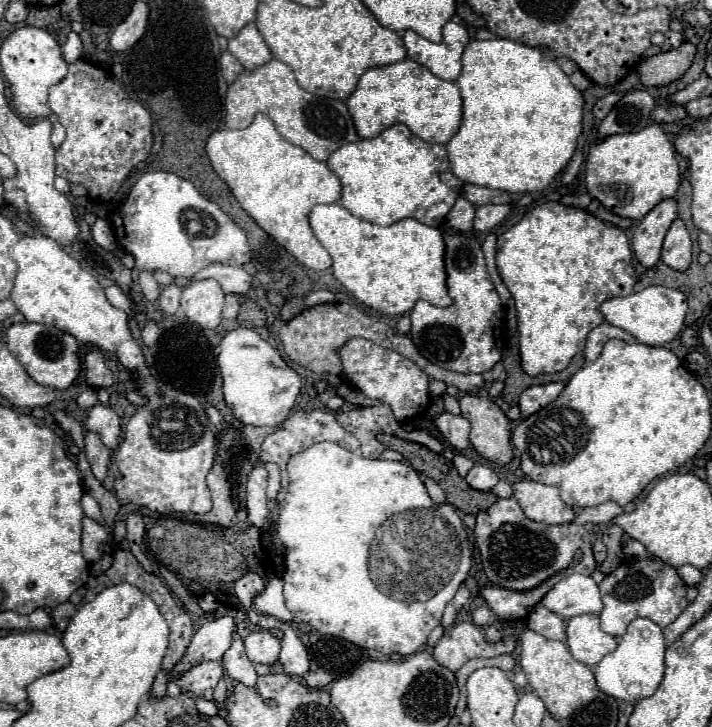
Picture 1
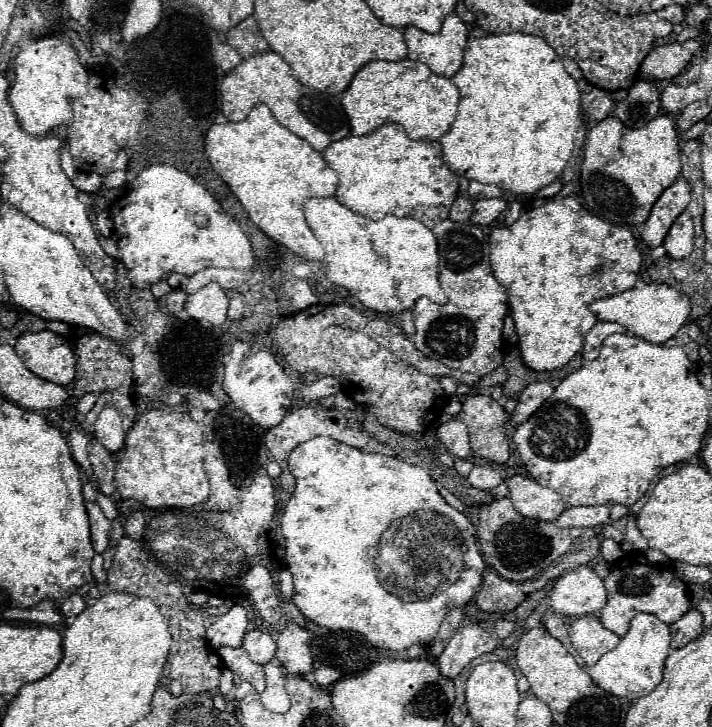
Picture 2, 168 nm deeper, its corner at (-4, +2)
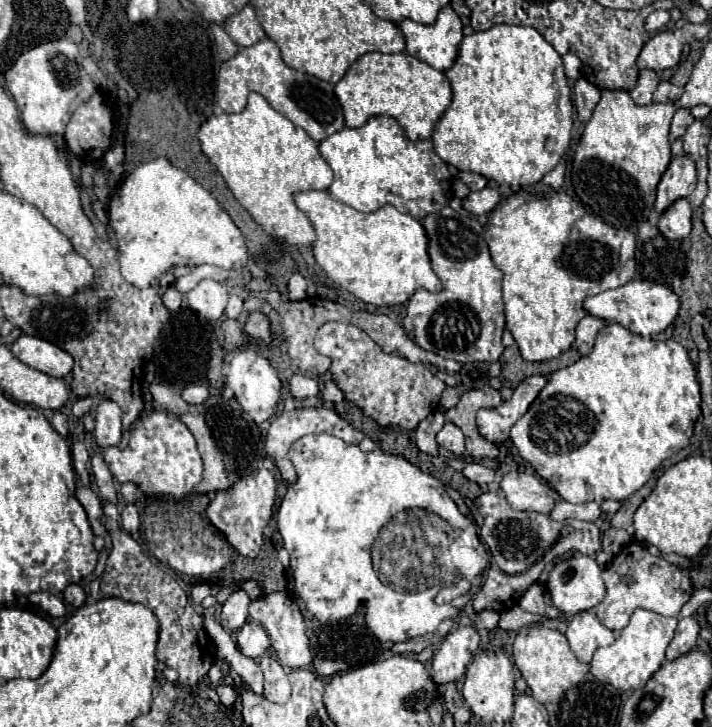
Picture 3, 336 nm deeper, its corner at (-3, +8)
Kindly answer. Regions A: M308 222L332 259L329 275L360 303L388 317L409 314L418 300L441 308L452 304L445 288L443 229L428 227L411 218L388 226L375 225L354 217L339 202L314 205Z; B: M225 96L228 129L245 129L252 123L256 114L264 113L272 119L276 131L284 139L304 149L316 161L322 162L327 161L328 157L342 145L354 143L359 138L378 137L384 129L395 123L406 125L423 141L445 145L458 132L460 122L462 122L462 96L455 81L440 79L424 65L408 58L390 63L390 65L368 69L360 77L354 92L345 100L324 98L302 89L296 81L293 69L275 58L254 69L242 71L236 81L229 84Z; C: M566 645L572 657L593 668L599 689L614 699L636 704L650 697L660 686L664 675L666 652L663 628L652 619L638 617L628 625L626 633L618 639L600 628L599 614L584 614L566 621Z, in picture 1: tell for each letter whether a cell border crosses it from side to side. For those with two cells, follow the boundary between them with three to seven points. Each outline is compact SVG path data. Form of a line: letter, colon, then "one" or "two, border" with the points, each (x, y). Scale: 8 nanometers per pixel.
A: one
B: two, border (345, 100), (345, 105), (359, 137)
C: two, border (618, 639), (616, 646), (592, 667)

